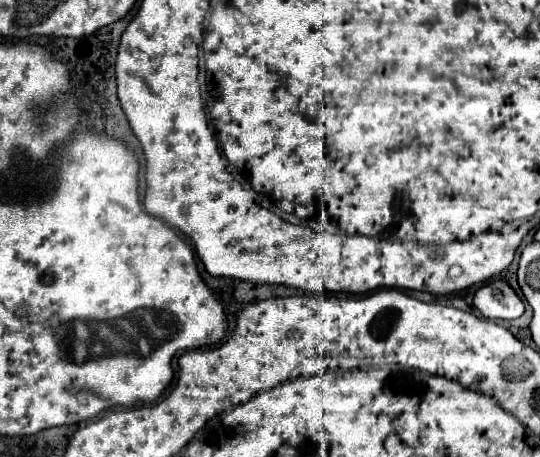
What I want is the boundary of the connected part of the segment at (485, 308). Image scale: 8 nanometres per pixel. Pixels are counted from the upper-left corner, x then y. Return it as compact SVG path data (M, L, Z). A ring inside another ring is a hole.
M494 280L478 288L474 306L490 320L514 320L524 314L524 302L506 280Z

